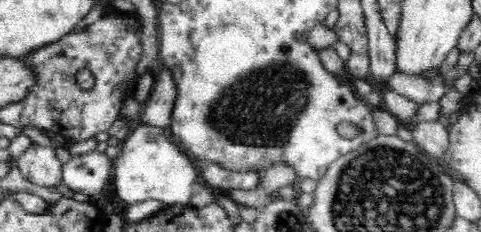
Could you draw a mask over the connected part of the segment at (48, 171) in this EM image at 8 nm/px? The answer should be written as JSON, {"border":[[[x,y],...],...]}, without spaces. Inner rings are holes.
{"border":[[[32,144],[16,163],[18,170],[30,182],[50,188],[60,184],[63,163],[56,157],[53,148]]]}

